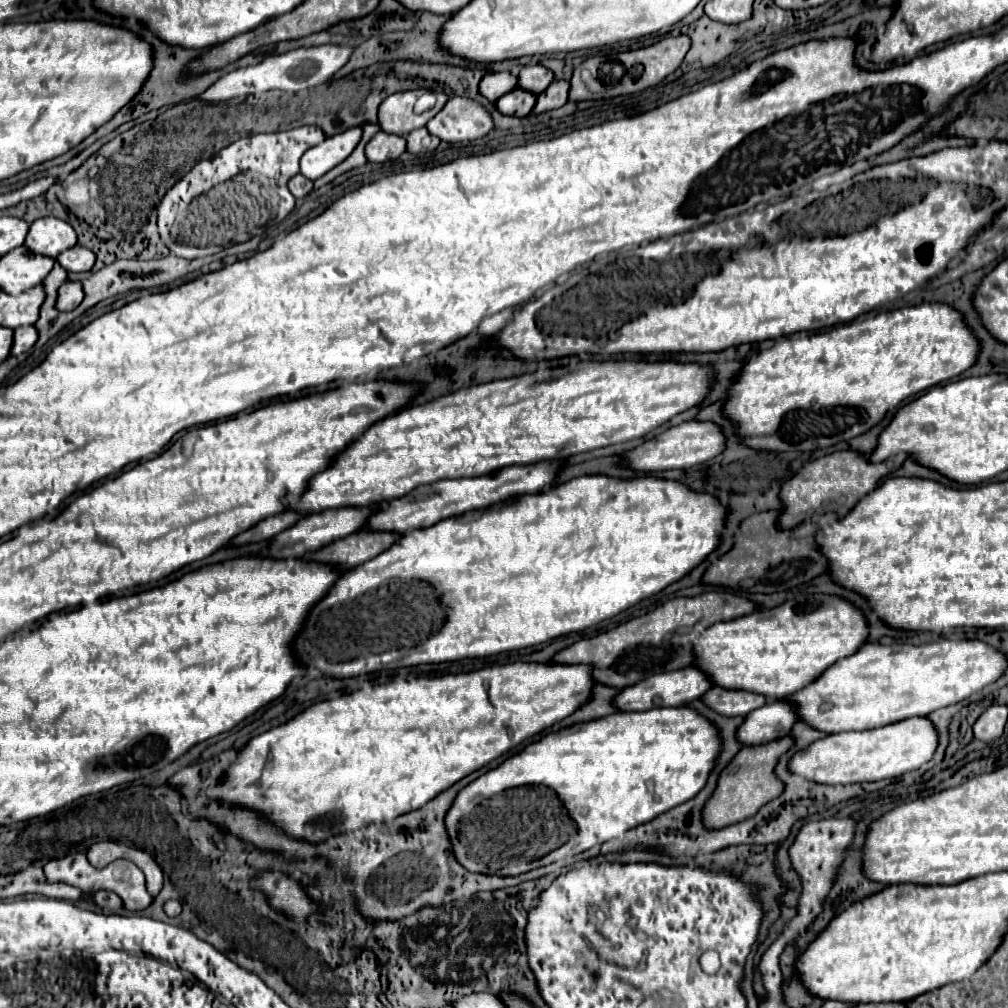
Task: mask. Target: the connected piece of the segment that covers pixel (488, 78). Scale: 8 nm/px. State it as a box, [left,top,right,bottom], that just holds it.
[480,72,518,102]

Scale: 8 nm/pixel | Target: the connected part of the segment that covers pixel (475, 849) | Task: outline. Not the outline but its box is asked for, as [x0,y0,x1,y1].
[446,706,720,876]

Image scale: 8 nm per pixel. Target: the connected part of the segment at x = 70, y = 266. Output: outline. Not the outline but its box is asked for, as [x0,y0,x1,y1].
[56,244,96,272]

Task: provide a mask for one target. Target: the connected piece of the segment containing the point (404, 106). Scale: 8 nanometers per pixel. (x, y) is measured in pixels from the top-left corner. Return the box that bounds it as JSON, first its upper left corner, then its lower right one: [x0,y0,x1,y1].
[378,90,448,136]

